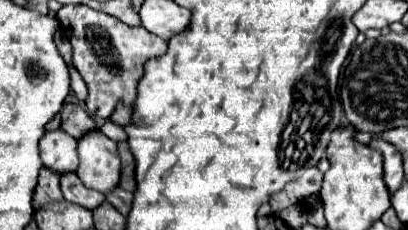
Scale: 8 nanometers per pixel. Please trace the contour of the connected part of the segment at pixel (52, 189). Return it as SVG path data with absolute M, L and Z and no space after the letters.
M41 167L39 183L33 195L33 209L39 209L41 205L49 201L57 201L57 199L63 199L61 189L59 189L59 173L51 171L49 167Z

